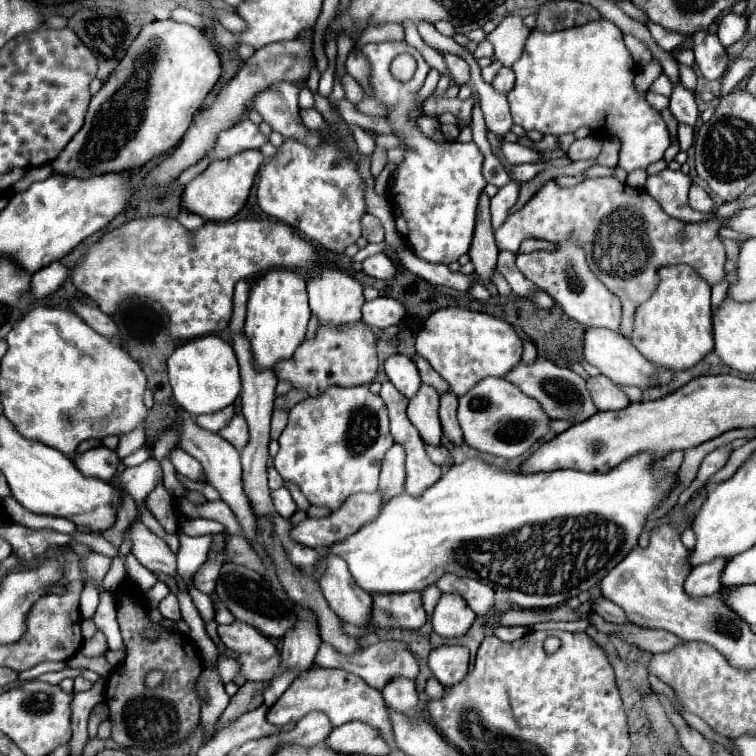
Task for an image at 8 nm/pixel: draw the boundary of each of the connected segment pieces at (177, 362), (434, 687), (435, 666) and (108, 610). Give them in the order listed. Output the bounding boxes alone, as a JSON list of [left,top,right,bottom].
[[168,335,240,415],[424,677,444,699],[428,645,468,687],[92,591,124,649]]

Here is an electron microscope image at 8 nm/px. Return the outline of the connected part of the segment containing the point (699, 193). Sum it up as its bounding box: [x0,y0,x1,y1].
[690,183,714,213]

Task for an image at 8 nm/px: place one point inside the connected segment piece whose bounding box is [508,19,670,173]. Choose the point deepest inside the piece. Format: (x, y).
(582, 76)

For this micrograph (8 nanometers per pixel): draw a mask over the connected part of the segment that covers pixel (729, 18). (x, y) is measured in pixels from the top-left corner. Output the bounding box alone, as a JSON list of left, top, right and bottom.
[718,13,746,49]

